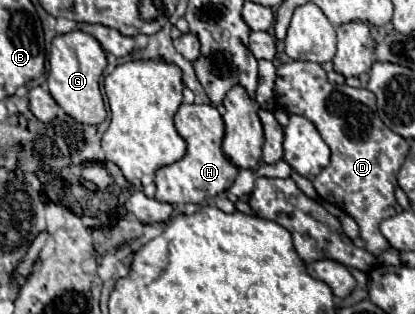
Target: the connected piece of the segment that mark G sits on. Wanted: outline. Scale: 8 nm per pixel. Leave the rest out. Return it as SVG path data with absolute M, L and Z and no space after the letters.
M69 32L55 36L51 42L51 54L49 54L49 74L47 74L47 84L49 84L49 94L53 100L81 124L101 124L105 120L105 106L103 106L103 96L99 90L99 78L107 66L105 52L101 50L101 44L81 32Z

